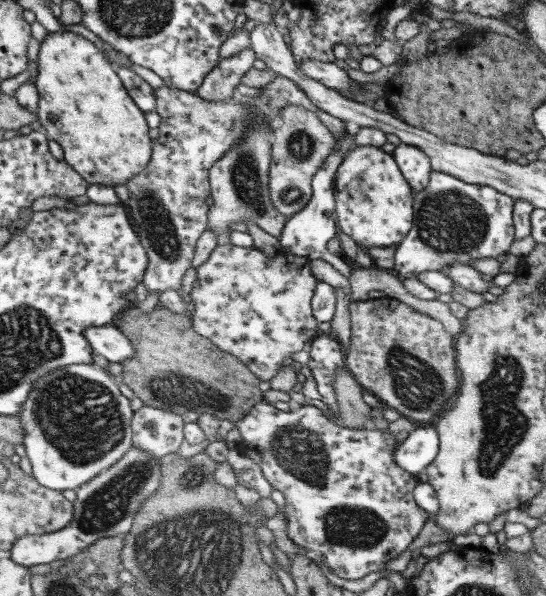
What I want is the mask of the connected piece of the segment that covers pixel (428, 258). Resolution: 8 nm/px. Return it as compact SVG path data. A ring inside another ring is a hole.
M432 171L429 183L424 190L413 191L414 227L406 235L400 248L396 250L395 271L401 278L414 278L422 271L441 271L452 263L470 266L474 259L495 258L496 255L507 254L508 247L514 239L512 227L513 199L498 193L493 187L466 183L456 176L445 172Z

